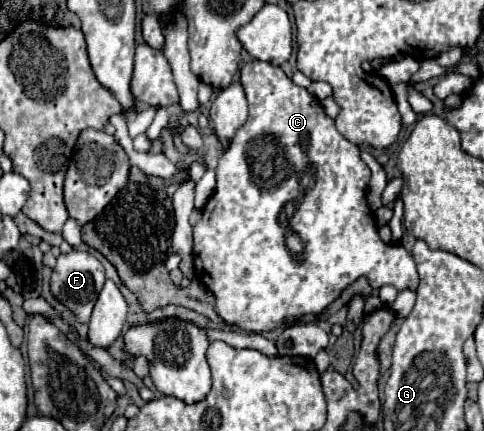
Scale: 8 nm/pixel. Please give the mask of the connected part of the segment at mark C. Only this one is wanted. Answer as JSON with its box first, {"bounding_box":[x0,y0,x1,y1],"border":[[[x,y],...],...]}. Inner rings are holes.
{"bounding_box":[194,61,420,333],"border":[[[250,61],[240,71],[240,83],[242,83],[244,93],[246,93],[248,103],[250,103],[250,115],[248,115],[246,123],[232,137],[228,151],[218,161],[218,167],[216,167],[216,177],[218,177],[216,191],[208,199],[208,203],[204,205],[202,221],[198,225],[194,225],[196,277],[212,291],[212,295],[216,299],[216,313],[220,315],[220,319],[224,323],[228,323],[228,325],[236,325],[238,329],[250,331],[250,333],[272,331],[272,329],[276,329],[280,325],[296,323],[302,315],[324,311],[360,275],[364,275],[370,281],[372,289],[380,289],[384,285],[392,285],[398,291],[404,291],[404,289],[412,289],[414,291],[418,287],[420,279],[418,279],[418,271],[416,271],[412,255],[402,245],[388,245],[388,243],[384,243],[380,239],[380,235],[378,235],[378,227],[374,223],[374,215],[372,215],[372,211],[370,211],[370,207],[366,203],[366,187],[368,187],[368,181],[370,181],[370,169],[360,159],[360,149],[354,143],[350,143],[348,139],[344,139],[336,131],[334,121],[322,111],[320,103],[316,99],[312,99],[306,89],[294,85],[292,79],[288,79],[286,73],[280,67],[274,67],[274,65],[266,63],[266,61]],[[264,151],[268,155],[276,151],[276,155],[272,157],[272,163],[262,163]],[[300,167],[310,167],[310,183],[308,183],[308,177],[304,181],[302,181],[302,175],[298,177],[296,169],[300,169]]]}

